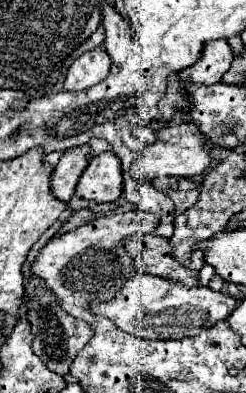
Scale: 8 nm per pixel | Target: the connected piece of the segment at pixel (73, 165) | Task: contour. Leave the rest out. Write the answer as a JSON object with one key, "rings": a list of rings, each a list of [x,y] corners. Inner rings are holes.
{"rings":[[[85,144],[79,148],[71,148],[61,156],[61,160],[55,166],[55,172],[51,176],[51,188],[59,200],[69,202],[71,196],[75,194],[79,176],[83,174],[83,170],[89,164],[89,154],[91,154],[91,146]]]}

